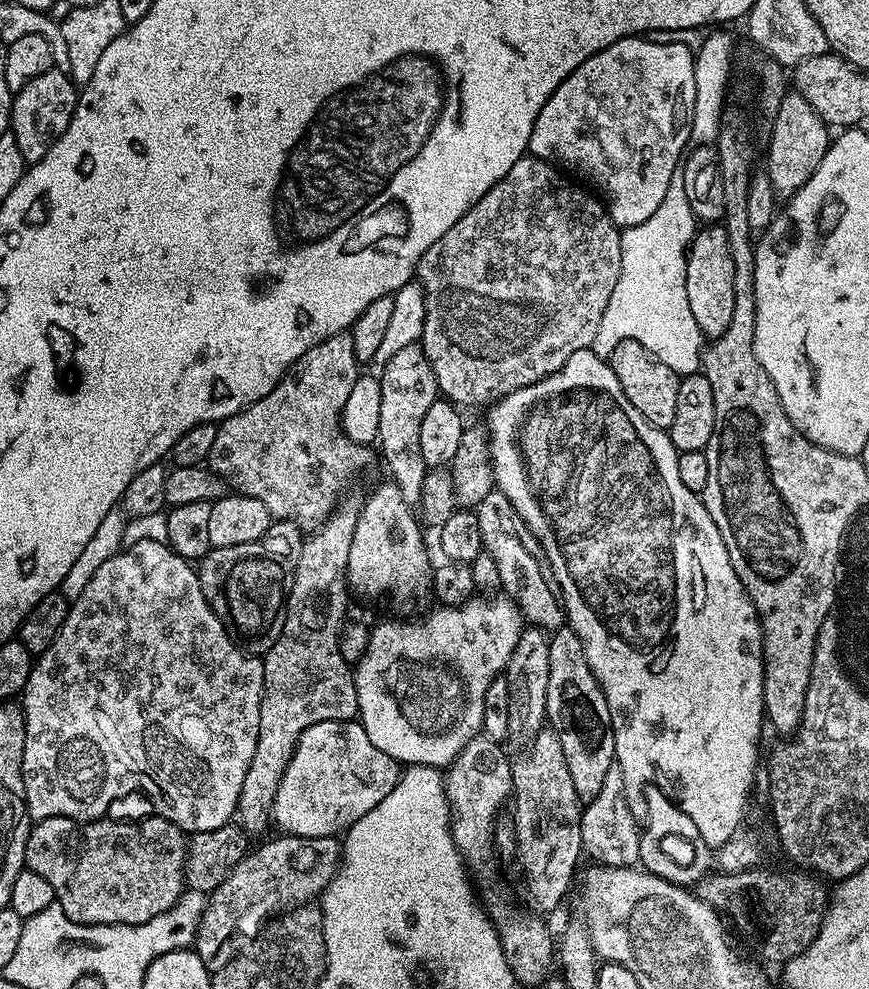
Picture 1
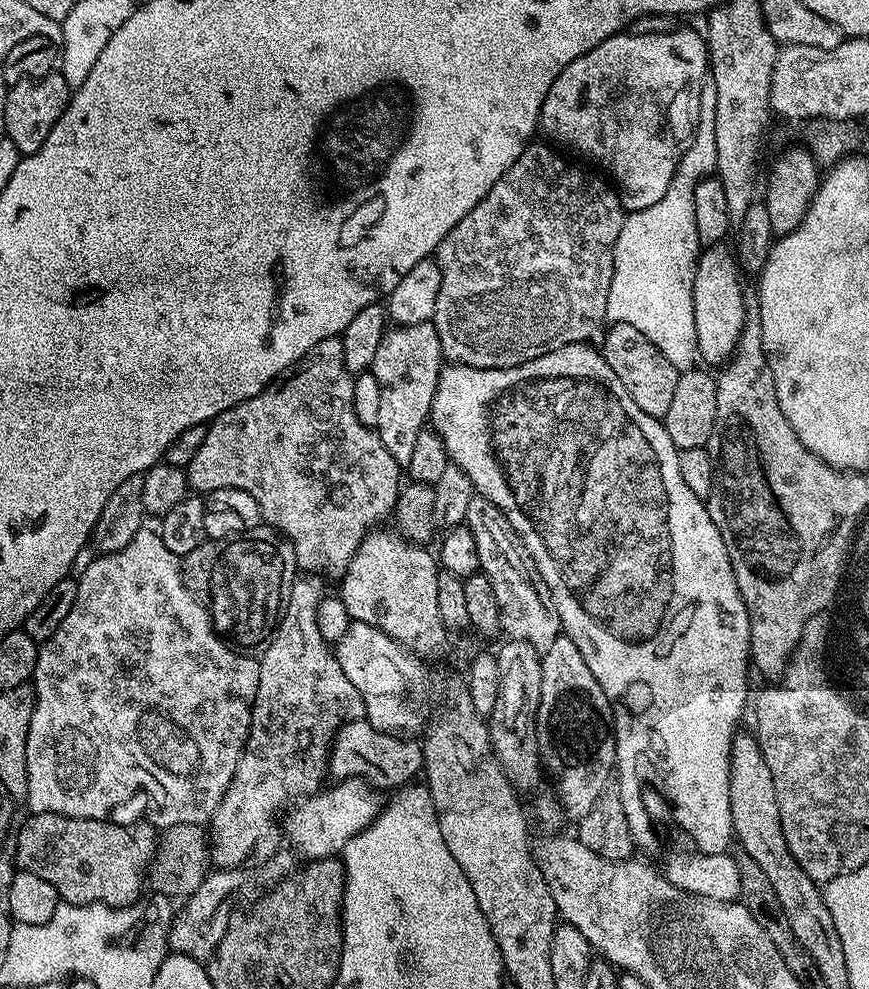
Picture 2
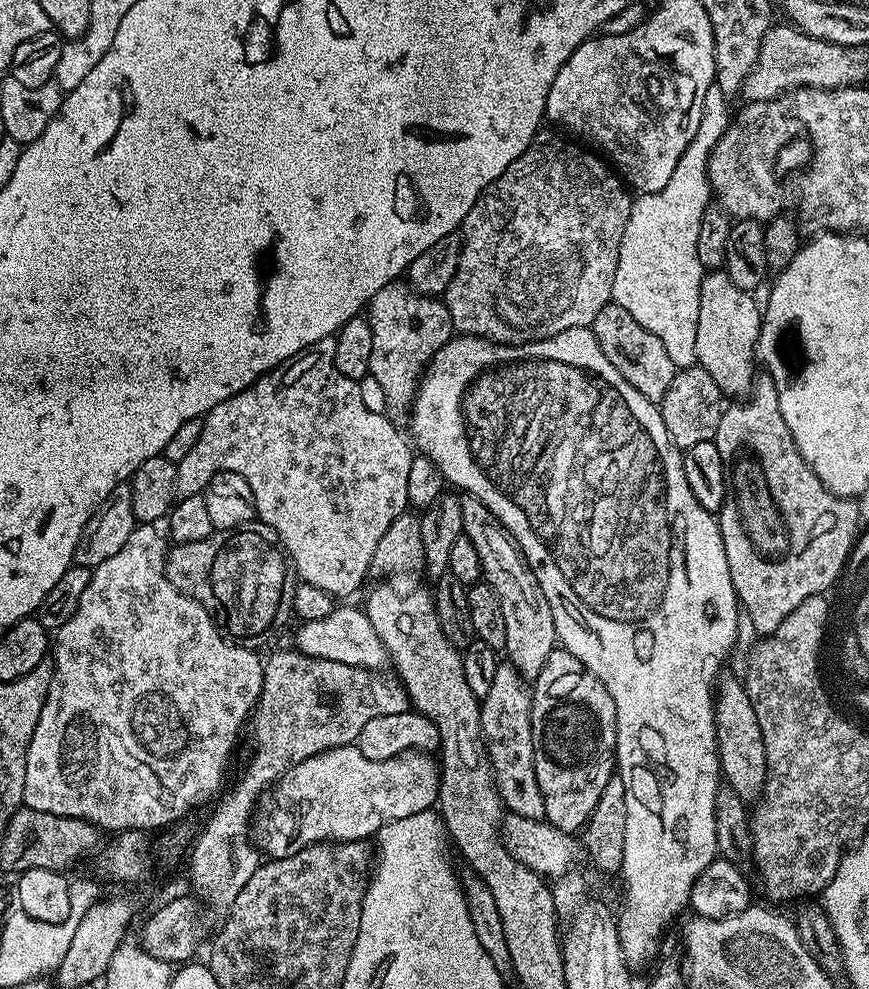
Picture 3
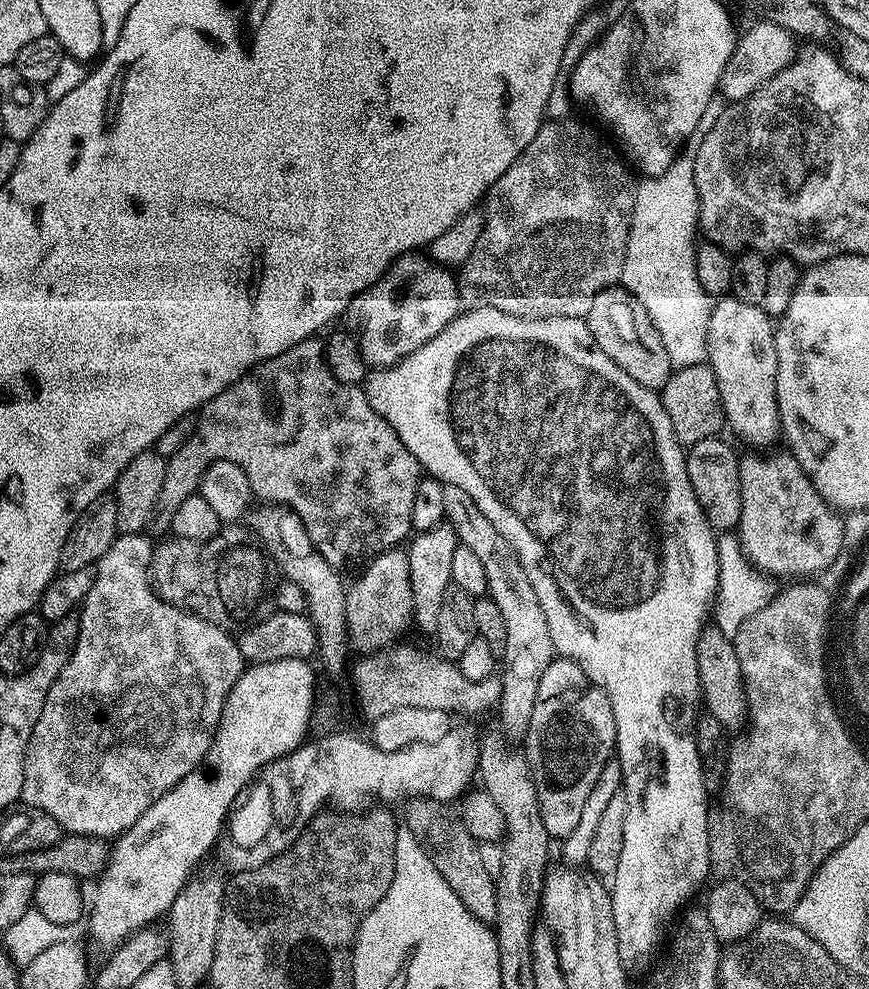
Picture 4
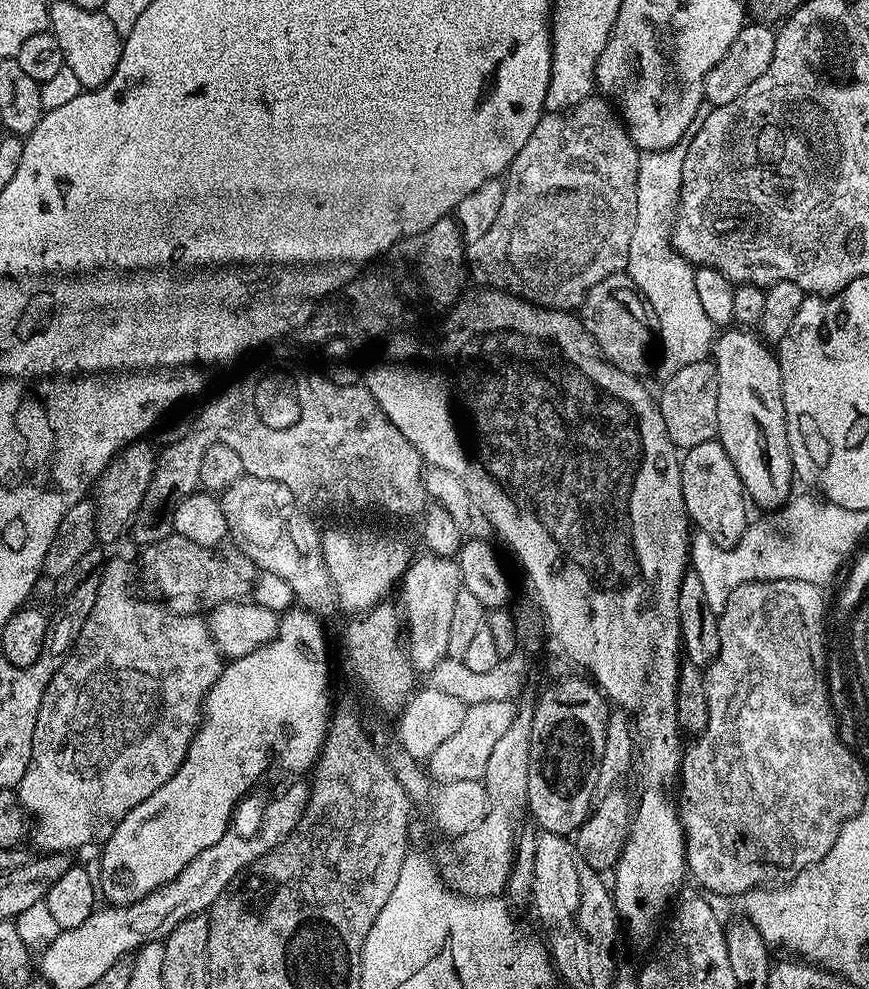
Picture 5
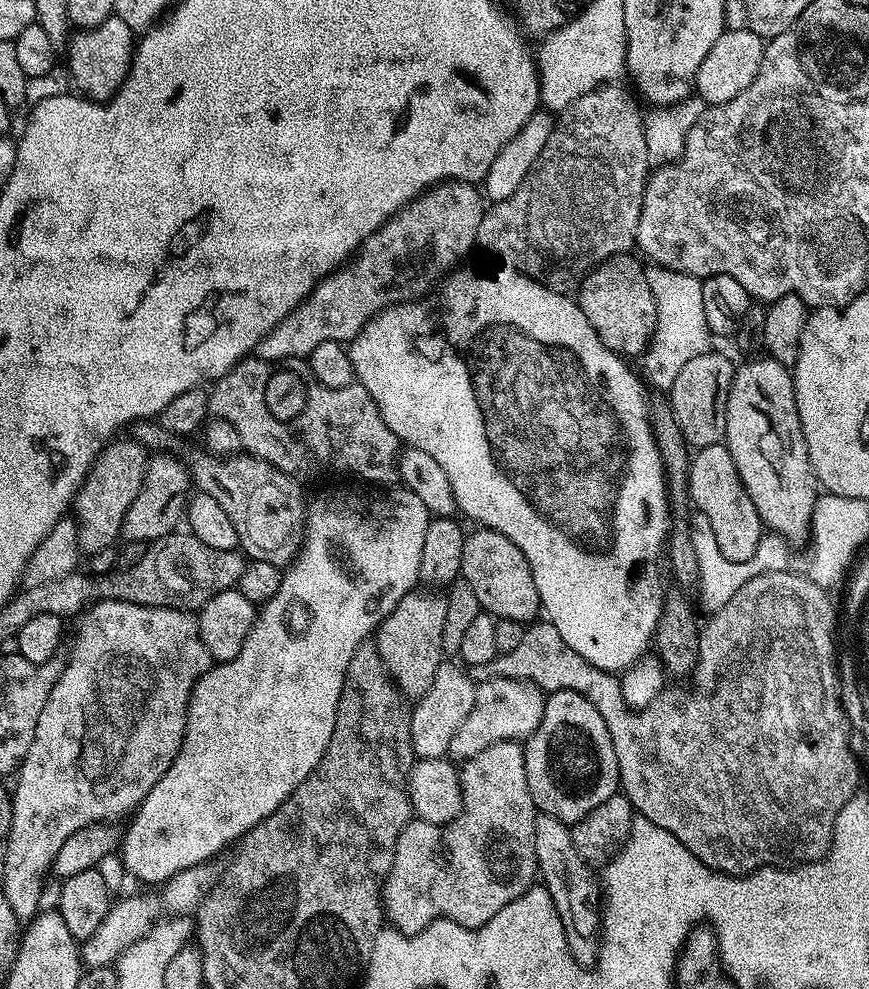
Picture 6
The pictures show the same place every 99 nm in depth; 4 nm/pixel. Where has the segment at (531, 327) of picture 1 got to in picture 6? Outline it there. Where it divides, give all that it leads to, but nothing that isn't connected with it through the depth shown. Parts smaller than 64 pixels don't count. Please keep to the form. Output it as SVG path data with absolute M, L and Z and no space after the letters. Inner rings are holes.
M616 82L601 83L594 90L582 94L582 98L578 98L572 105L569 105L569 107L559 113L546 146L542 146L542 152L538 154L530 174L526 174L522 186L518 186L518 190L514 190L514 194L510 198L506 198L497 204L492 204L485 211L476 235L476 243L481 249L484 247L486 251L493 252L500 259L497 261L517 268L524 275L549 286L564 286L560 284L572 283L572 285L575 285L583 280L592 269L599 266L603 260L609 260L612 256L623 256L633 251L636 235L638 234L638 218L642 214L644 187L648 185L648 177L650 175L650 161L646 150L646 134L644 133L645 117L642 112L640 116L640 108L636 105L637 97L631 91L628 93L626 89L619 88L620 86Z

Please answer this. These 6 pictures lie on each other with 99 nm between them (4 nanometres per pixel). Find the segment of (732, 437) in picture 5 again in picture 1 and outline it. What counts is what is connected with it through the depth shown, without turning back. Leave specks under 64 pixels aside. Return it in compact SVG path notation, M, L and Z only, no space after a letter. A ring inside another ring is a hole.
M723 223L701 227L692 238L686 262L686 298L694 313L694 322L698 322L698 330L702 330L705 338L718 337L730 326L730 317L734 314L734 258L730 258L730 242Z

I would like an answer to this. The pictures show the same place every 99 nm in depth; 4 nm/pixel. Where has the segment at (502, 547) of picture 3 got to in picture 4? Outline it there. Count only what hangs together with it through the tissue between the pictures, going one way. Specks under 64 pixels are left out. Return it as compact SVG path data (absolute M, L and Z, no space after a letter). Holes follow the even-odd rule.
M445 484L444 515L447 523L456 531L456 537L482 562L482 570L486 570L487 599L498 602L498 610L506 621L506 650L502 657L502 694L498 705L498 713L504 718L503 731L509 737L523 737L530 726L530 714L534 714L534 698L538 698L538 682L542 682L542 674L546 674L546 666L554 659L556 647L550 638L550 626L546 622L546 614L542 611L542 602L538 602L538 594L530 578L526 578L526 570L522 562L514 554L514 550L498 534L498 529L482 510L478 510L478 502L453 484Z

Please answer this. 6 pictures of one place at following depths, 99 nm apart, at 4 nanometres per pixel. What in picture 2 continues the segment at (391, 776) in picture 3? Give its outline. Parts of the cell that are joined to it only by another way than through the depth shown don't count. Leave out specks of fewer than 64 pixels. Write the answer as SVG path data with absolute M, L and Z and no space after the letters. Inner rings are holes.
M349 776L347 780L336 780L333 785L333 788L328 788L325 792L316 792L313 796L298 801L296 805L293 803L292 813L288 817L285 815L282 820L282 832L287 843L289 840L297 853L305 852L305 857L313 860L339 857L346 842L366 830L366 826L374 823L382 811L381 793L369 781Z

